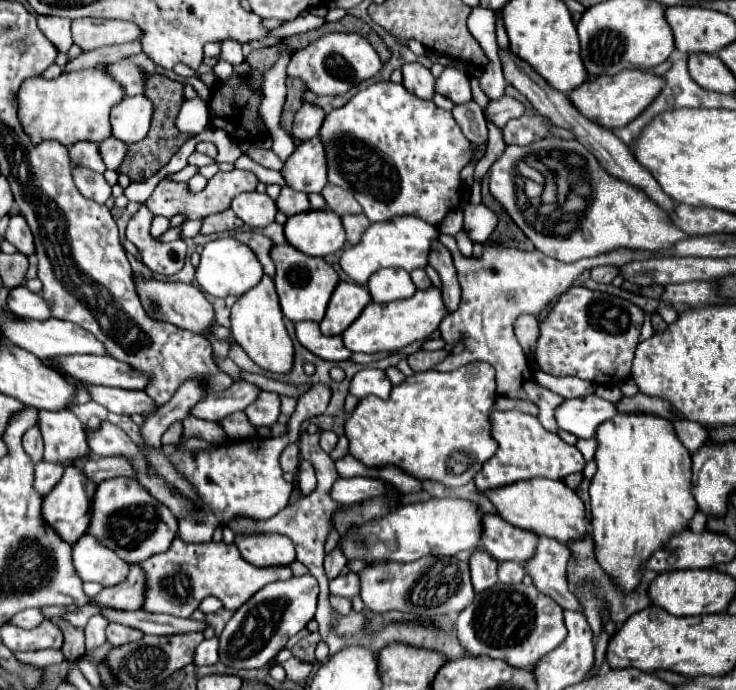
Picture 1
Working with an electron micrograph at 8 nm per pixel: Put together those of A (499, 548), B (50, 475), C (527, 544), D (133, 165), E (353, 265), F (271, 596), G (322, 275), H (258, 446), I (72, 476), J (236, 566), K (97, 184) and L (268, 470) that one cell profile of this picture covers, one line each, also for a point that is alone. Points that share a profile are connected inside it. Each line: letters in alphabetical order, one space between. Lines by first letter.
A C
B
D
E
F
G
H L
I
J
K

